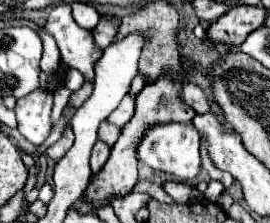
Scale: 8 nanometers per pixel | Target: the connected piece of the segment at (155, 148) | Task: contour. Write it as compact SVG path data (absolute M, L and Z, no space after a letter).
M155 124L151 126L137 144L137 160L151 166L153 170L169 172L179 180L187 182L199 174L199 134L193 124Z

